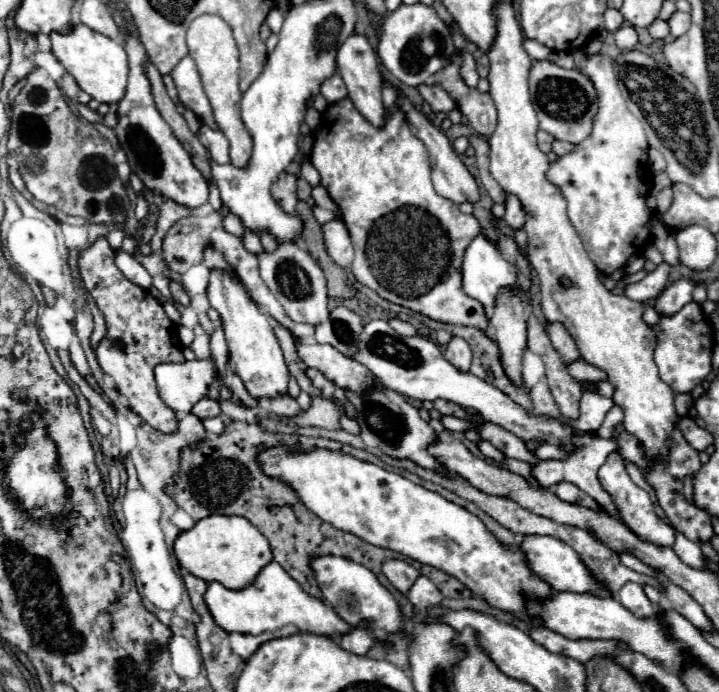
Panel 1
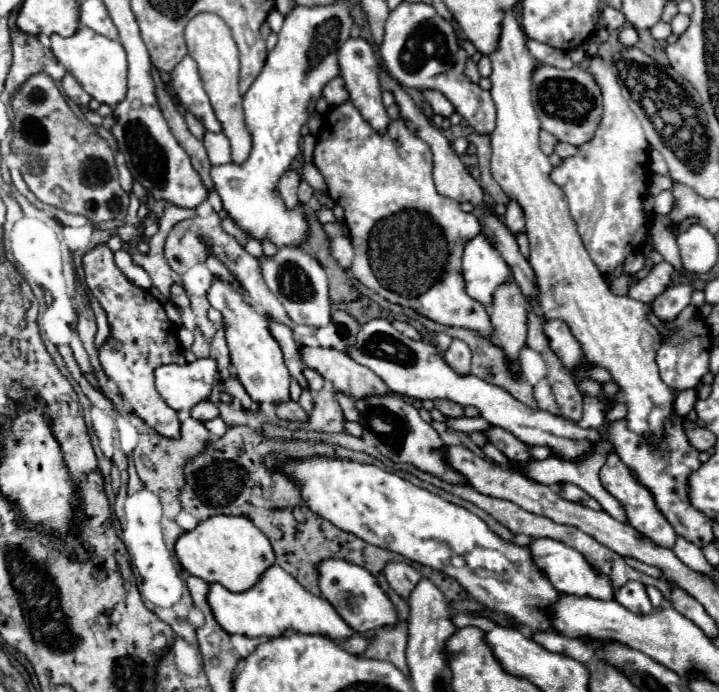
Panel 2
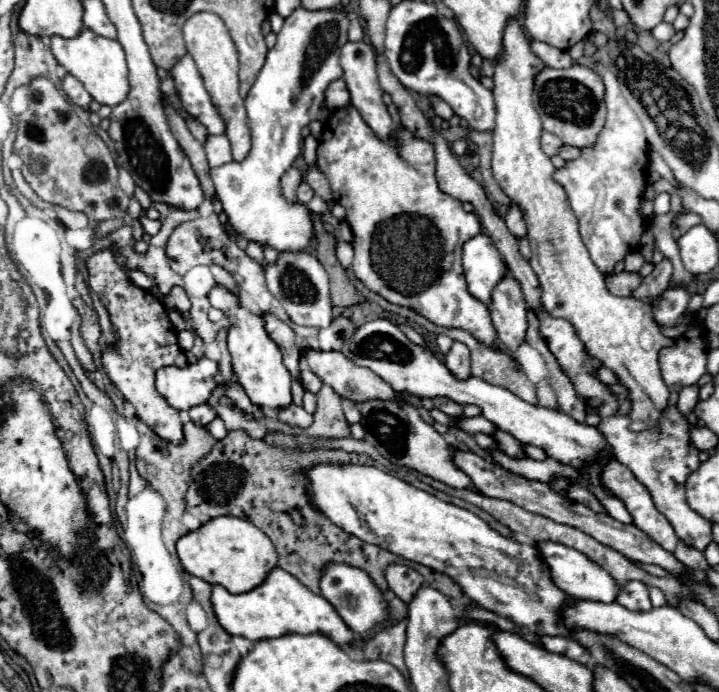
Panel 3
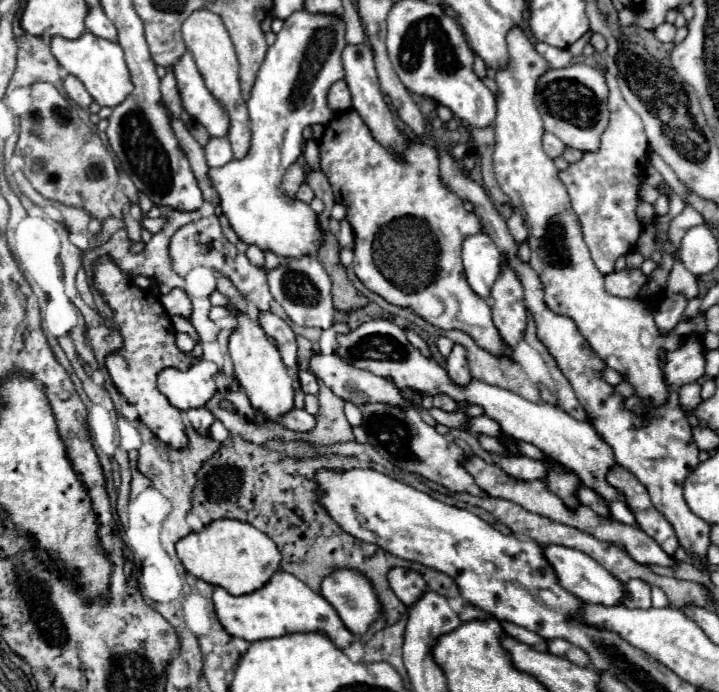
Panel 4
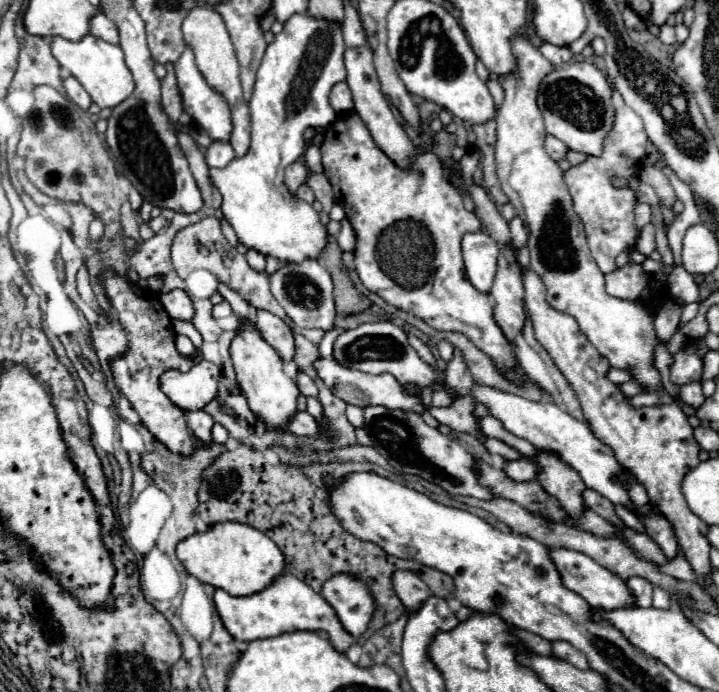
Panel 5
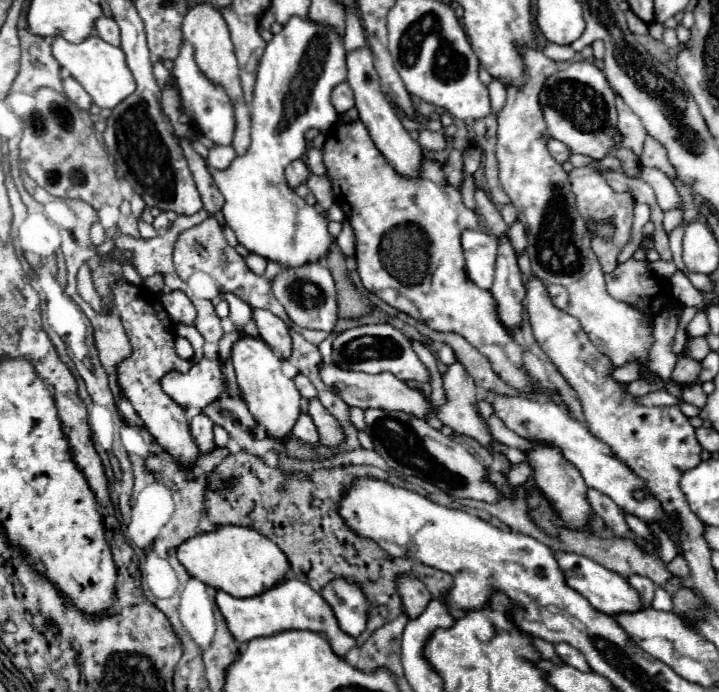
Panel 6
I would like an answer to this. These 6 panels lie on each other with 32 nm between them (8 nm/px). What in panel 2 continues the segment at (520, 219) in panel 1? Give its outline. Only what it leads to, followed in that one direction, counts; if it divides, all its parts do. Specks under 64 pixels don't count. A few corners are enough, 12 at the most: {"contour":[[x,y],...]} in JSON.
{"contour":[[510,200],[504,224],[512,234],[524,232],[524,214]]}

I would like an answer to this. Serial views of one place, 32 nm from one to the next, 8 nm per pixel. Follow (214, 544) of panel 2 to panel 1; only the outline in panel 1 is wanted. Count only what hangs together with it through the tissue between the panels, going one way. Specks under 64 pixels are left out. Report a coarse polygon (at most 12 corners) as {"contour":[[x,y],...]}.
{"contour":[[212,514],[174,542],[182,568],[240,590],[272,562],[242,516]]}

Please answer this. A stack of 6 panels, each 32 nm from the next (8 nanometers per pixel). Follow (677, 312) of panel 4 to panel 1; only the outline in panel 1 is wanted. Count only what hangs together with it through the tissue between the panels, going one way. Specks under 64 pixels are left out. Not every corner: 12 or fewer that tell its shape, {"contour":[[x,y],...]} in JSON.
{"contour":[[678,280],[656,298],[660,316],[676,314],[692,302],[692,284]]}

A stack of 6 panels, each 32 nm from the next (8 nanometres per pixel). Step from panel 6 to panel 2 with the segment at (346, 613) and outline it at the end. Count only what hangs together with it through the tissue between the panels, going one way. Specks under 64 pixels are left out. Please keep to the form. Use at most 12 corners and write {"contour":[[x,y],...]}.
{"contour":[[322,560],[320,590],[354,632],[398,624],[374,576]]}

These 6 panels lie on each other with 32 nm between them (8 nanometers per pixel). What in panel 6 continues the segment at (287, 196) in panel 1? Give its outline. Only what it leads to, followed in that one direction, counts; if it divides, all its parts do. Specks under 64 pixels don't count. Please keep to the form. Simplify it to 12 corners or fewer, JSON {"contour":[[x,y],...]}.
{"contour":[[294,160],[286,168],[290,188],[298,188],[310,176],[302,160]]}

